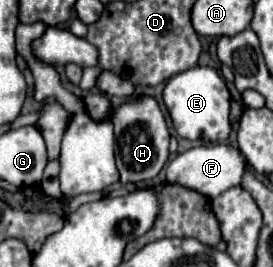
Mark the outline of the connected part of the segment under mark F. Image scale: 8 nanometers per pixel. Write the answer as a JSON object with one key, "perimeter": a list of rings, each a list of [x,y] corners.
{"perimeter":[[[207,144],[207,146],[197,146],[177,154],[167,166],[167,182],[181,184],[201,192],[207,198],[215,198],[227,188],[239,186],[243,172],[245,172],[245,158],[241,156],[239,150],[235,150],[229,144]]]}

